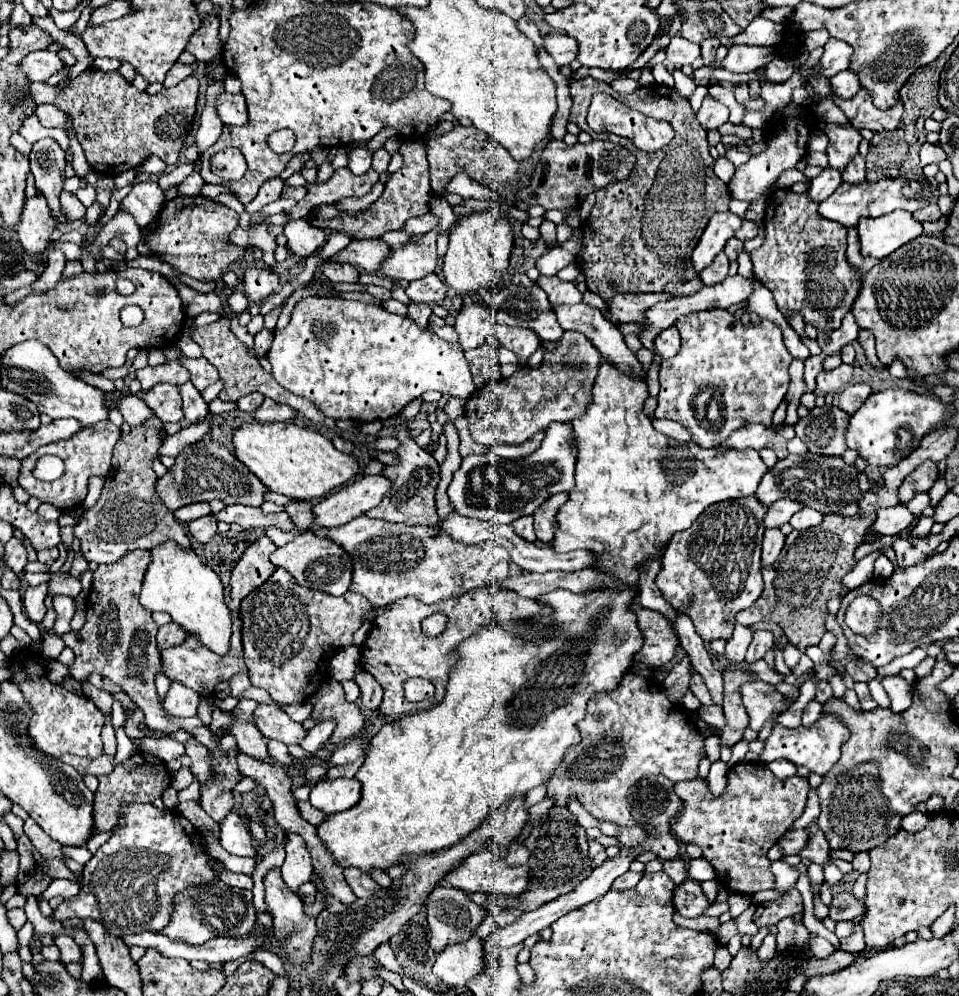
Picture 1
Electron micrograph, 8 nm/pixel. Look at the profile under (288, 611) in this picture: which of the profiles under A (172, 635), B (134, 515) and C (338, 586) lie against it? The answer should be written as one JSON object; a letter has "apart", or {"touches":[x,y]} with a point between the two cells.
{"A":"apart","B":"apart","C":{"touches":[308,586]}}

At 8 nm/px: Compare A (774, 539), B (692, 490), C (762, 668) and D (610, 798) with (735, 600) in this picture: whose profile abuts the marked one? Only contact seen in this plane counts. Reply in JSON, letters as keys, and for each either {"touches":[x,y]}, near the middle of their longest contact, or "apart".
{"A":{"touches":[760,549]},"B":{"touches":[700,514]},"C":"apart","D":"apart"}

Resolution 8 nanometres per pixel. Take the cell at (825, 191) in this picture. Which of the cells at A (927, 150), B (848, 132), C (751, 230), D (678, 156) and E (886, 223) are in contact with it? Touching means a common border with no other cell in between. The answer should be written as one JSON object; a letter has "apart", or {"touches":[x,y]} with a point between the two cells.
{"A":"apart","B":{"touches":[834,169]},"C":"apart","D":"apart","E":"apart"}

